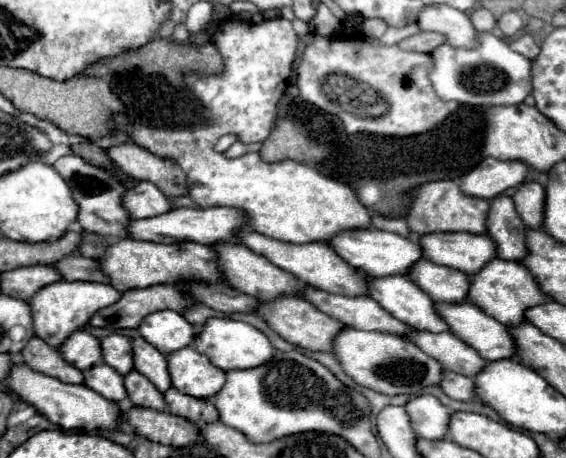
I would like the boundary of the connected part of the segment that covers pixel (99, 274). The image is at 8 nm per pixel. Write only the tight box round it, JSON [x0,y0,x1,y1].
[54,255,110,283]

